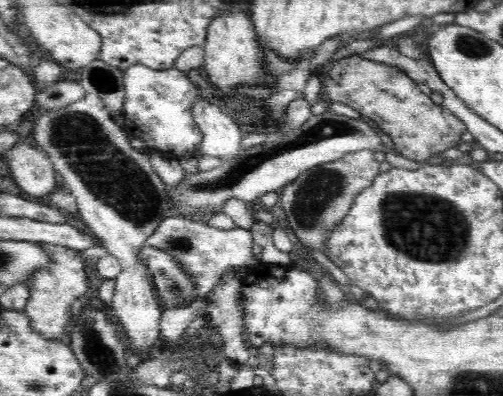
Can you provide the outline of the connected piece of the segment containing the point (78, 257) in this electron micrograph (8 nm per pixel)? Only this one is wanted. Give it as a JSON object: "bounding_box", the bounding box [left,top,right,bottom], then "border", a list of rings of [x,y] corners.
{"bounding_box":[24,242,90,340],"border":[[[45,242],[39,243],[38,248],[46,252],[50,261],[48,265],[29,273],[27,286],[31,292],[24,312],[28,314],[31,326],[36,332],[43,333],[46,338],[53,340],[63,336],[72,315],[72,308],[76,300],[86,294],[90,282],[85,274],[85,260],[79,250]]]}

